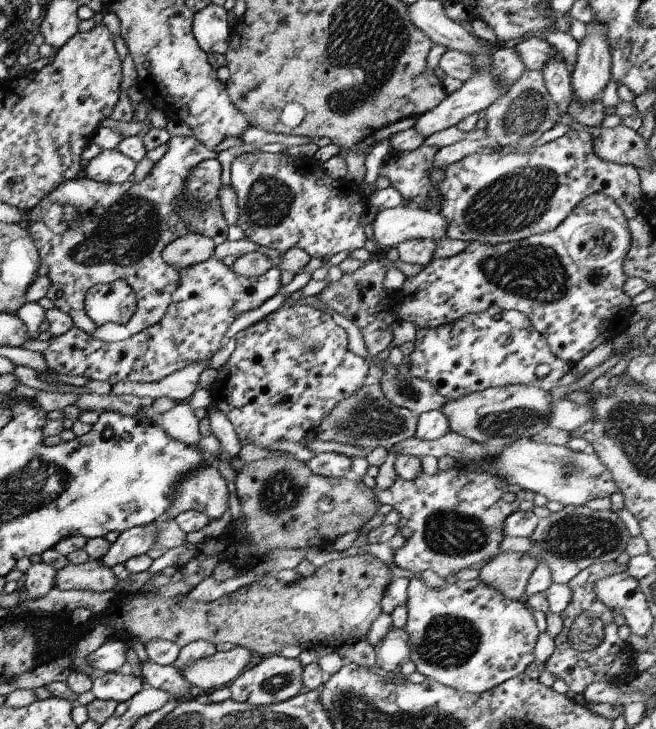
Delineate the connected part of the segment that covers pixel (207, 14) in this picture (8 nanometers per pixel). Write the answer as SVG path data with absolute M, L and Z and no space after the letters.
M209 4L193 13L191 34L198 48L207 54L225 54L228 48L229 26L223 6Z

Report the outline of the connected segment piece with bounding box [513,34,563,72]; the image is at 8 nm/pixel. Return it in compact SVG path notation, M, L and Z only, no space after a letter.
M532 34L526 35L522 40L514 43L513 50L517 52L517 56L521 56L523 68L525 69L541 72L543 64L549 60L551 54L563 62L563 58L561 58L559 52L554 47L551 47L541 38L535 38Z

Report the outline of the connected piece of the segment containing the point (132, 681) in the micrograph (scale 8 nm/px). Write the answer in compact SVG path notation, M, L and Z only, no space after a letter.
M111 672L111 673L98 673L94 678L92 678L92 688L91 694L95 699L109 701L113 700L117 703L126 703L129 698L132 698L137 692L140 692L144 686L144 681L137 676L129 674L121 674L121 672Z

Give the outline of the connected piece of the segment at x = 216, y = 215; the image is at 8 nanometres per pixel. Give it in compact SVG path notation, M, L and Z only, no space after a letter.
M216 159L201 160L199 164L195 164L185 180L183 192L179 198L173 200L173 209L177 210L175 214L179 216L183 231L189 228L189 233L197 233L207 236L214 245L221 244L227 240L228 225L223 219L223 212L219 203L219 188L221 166Z

